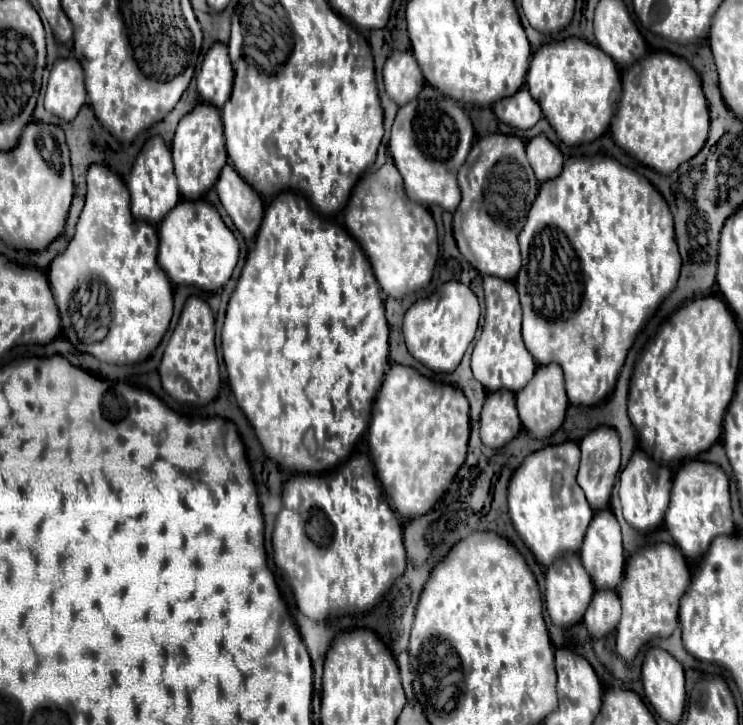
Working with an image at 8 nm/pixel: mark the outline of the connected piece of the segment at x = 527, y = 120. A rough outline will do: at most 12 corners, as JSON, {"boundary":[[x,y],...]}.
{"boundary":[[525,86],[515,96],[497,100],[493,112],[501,122],[535,126],[541,108]]}

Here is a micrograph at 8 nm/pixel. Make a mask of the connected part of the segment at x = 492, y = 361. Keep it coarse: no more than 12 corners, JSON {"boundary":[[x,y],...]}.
{"boundary":[[483,276],[485,324],[471,354],[487,392],[535,374],[515,284]]}

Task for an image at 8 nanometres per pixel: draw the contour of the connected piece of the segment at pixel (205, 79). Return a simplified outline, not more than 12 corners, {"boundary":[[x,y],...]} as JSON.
{"boundary":[[213,44],[197,76],[203,102],[221,108],[235,72],[227,46]]}

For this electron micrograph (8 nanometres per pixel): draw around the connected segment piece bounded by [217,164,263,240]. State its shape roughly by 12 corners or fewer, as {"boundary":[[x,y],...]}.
{"boundary":[[223,166],[217,194],[249,240],[263,218],[261,196]]}

